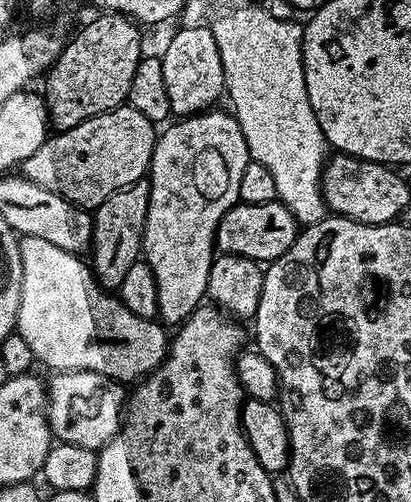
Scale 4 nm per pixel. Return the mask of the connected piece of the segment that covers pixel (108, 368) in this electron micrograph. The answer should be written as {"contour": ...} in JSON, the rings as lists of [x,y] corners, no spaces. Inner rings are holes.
{"contour":[[[42,237],[21,238],[20,256],[22,301],[16,318],[16,331],[26,337],[26,345],[30,345],[37,364],[45,363],[52,367],[53,372],[93,371],[132,385],[159,367],[166,358],[170,339],[167,334],[164,336],[165,328],[156,319],[143,319],[138,317],[138,313],[130,313],[120,298],[100,286],[91,266],[81,256],[66,253],[66,249],[58,249],[58,245],[42,241]]]}

